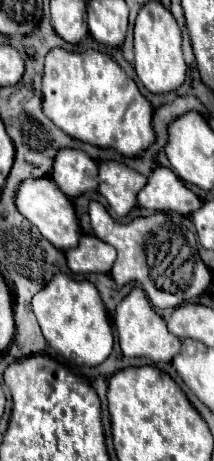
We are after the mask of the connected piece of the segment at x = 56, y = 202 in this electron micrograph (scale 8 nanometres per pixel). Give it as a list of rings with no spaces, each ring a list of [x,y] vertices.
[[[28,178],[18,186],[16,192],[16,208],[18,212],[34,224],[46,240],[50,240],[58,250],[70,250],[76,248],[78,238],[80,238],[80,226],[78,218],[74,214],[72,202],[60,192],[60,188],[50,180],[50,178]]]

